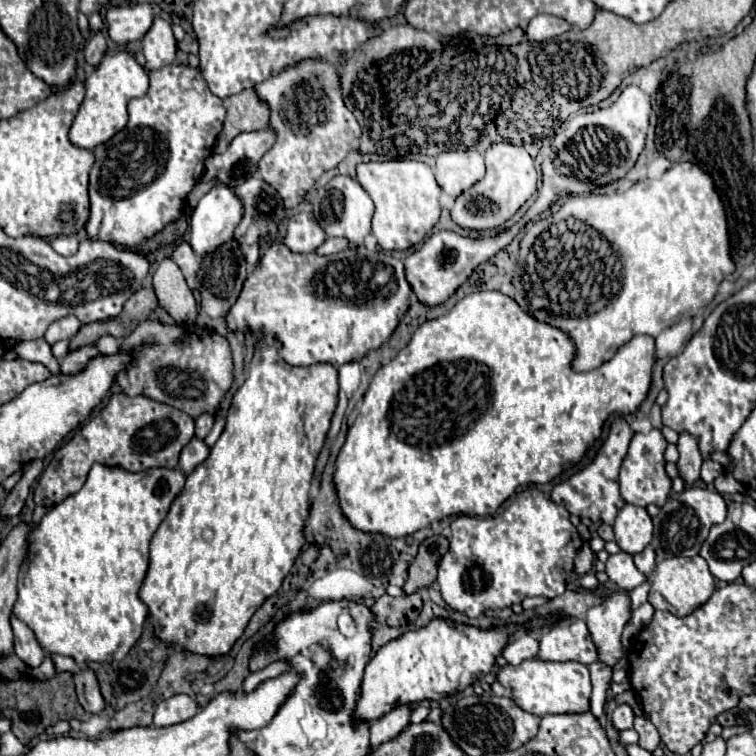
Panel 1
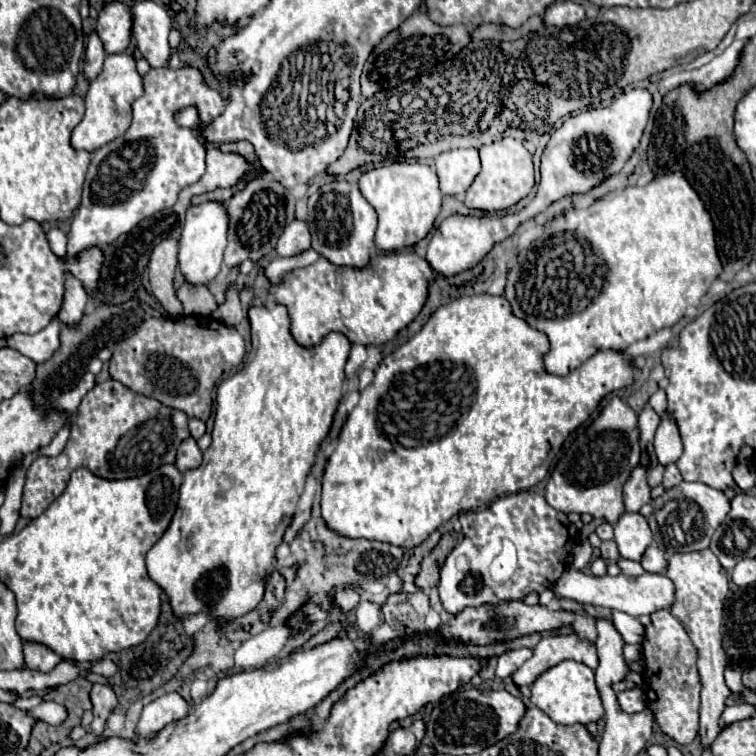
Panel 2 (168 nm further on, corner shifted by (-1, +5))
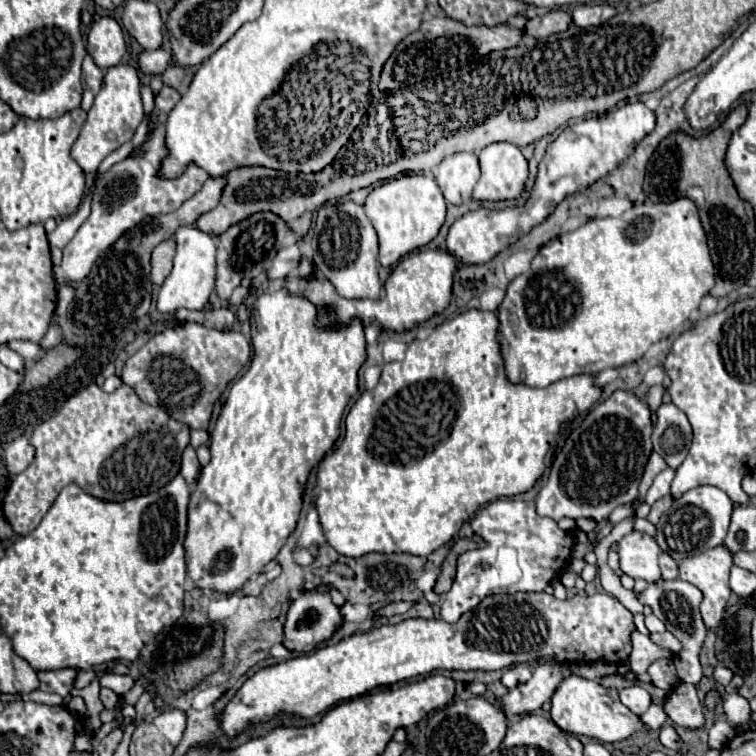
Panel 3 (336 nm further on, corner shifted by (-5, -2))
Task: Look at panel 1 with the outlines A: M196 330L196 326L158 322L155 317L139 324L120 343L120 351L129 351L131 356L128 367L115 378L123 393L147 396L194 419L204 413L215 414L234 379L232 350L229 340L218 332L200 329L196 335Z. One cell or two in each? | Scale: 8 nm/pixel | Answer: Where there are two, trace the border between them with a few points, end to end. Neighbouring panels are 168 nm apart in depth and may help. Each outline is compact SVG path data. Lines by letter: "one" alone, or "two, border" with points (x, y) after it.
A: one

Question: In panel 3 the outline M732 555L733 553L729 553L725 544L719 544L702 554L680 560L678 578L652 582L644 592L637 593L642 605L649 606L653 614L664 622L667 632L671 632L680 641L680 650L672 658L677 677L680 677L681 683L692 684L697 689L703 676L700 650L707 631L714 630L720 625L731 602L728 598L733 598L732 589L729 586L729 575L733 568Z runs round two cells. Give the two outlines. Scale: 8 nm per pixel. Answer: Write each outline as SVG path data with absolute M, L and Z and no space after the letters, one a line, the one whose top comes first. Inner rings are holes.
M722 543L697 556L684 558L678 563L679 577L685 582L690 582L703 593L700 612L702 621L708 630L714 630L720 625L728 604L731 602L728 598L733 598L732 589L729 586L729 575L733 568L732 555L733 553L729 553L728 548Z
M680 577L674 580L658 580L652 582L644 590L637 593L642 605L647 605L653 610L653 614L664 622L667 632L671 632L680 641L681 647L678 653L672 658L677 670L677 677L681 683L692 684L698 689L698 684L702 680L703 672L700 666L700 650L707 636L708 629L701 618L700 604L703 600L703 593L690 582L685 582Z

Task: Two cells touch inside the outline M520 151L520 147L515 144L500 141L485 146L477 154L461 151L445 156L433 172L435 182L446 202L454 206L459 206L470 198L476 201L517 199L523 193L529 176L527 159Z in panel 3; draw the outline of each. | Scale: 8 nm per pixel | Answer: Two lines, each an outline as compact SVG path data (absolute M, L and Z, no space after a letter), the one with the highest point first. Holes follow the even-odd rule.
M500 141L485 146L477 153L481 176L473 189L473 198L476 201L505 201L521 196L529 173L527 159L520 151L520 147L515 144Z
M461 151L445 156L433 175L446 202L459 206L473 198L474 186L481 176L477 154Z

